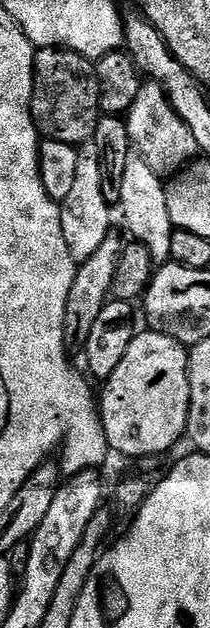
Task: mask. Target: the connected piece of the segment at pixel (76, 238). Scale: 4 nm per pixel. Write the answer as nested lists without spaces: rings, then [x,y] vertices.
[[[95,141],[85,142],[78,149],[78,173],[74,189],[70,191],[70,196],[60,206],[60,223],[62,224],[62,236],[66,236],[66,248],[70,248],[70,256],[76,263],[82,263],[90,260],[98,248],[102,248],[102,240],[106,240],[113,233],[112,214],[114,218],[113,207],[102,196],[102,164],[100,163],[100,153],[96,147]]]

